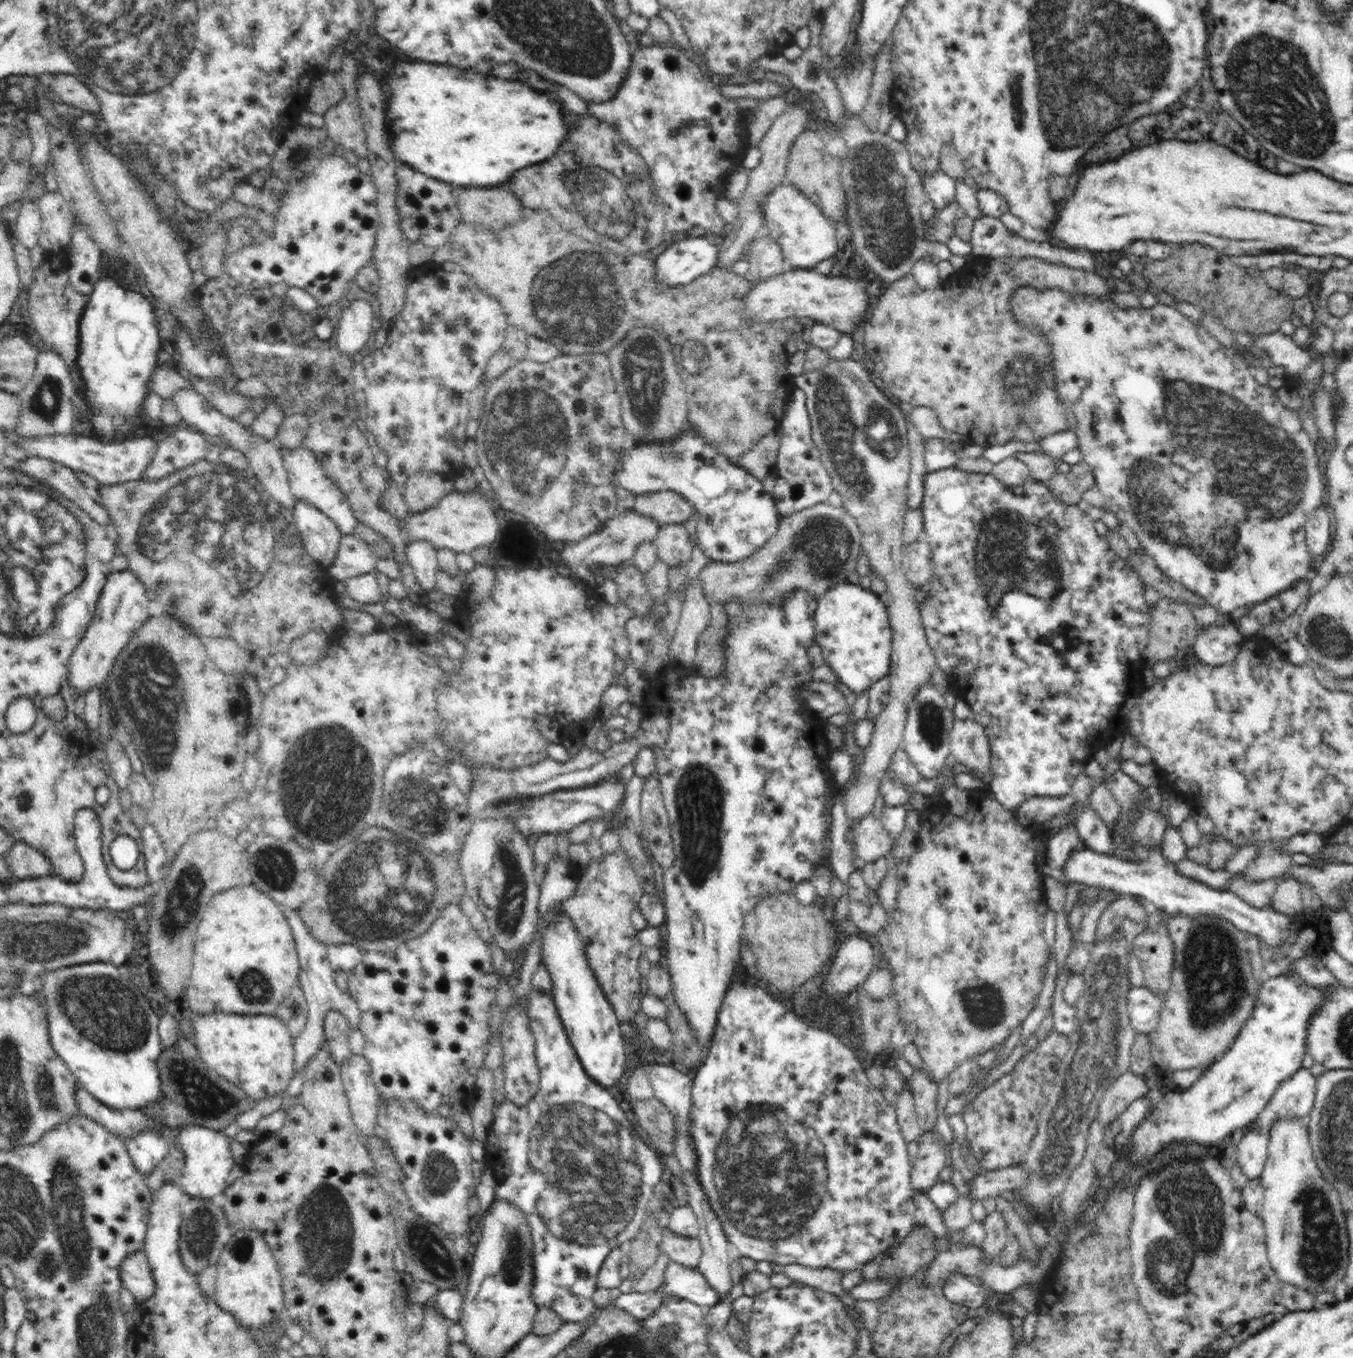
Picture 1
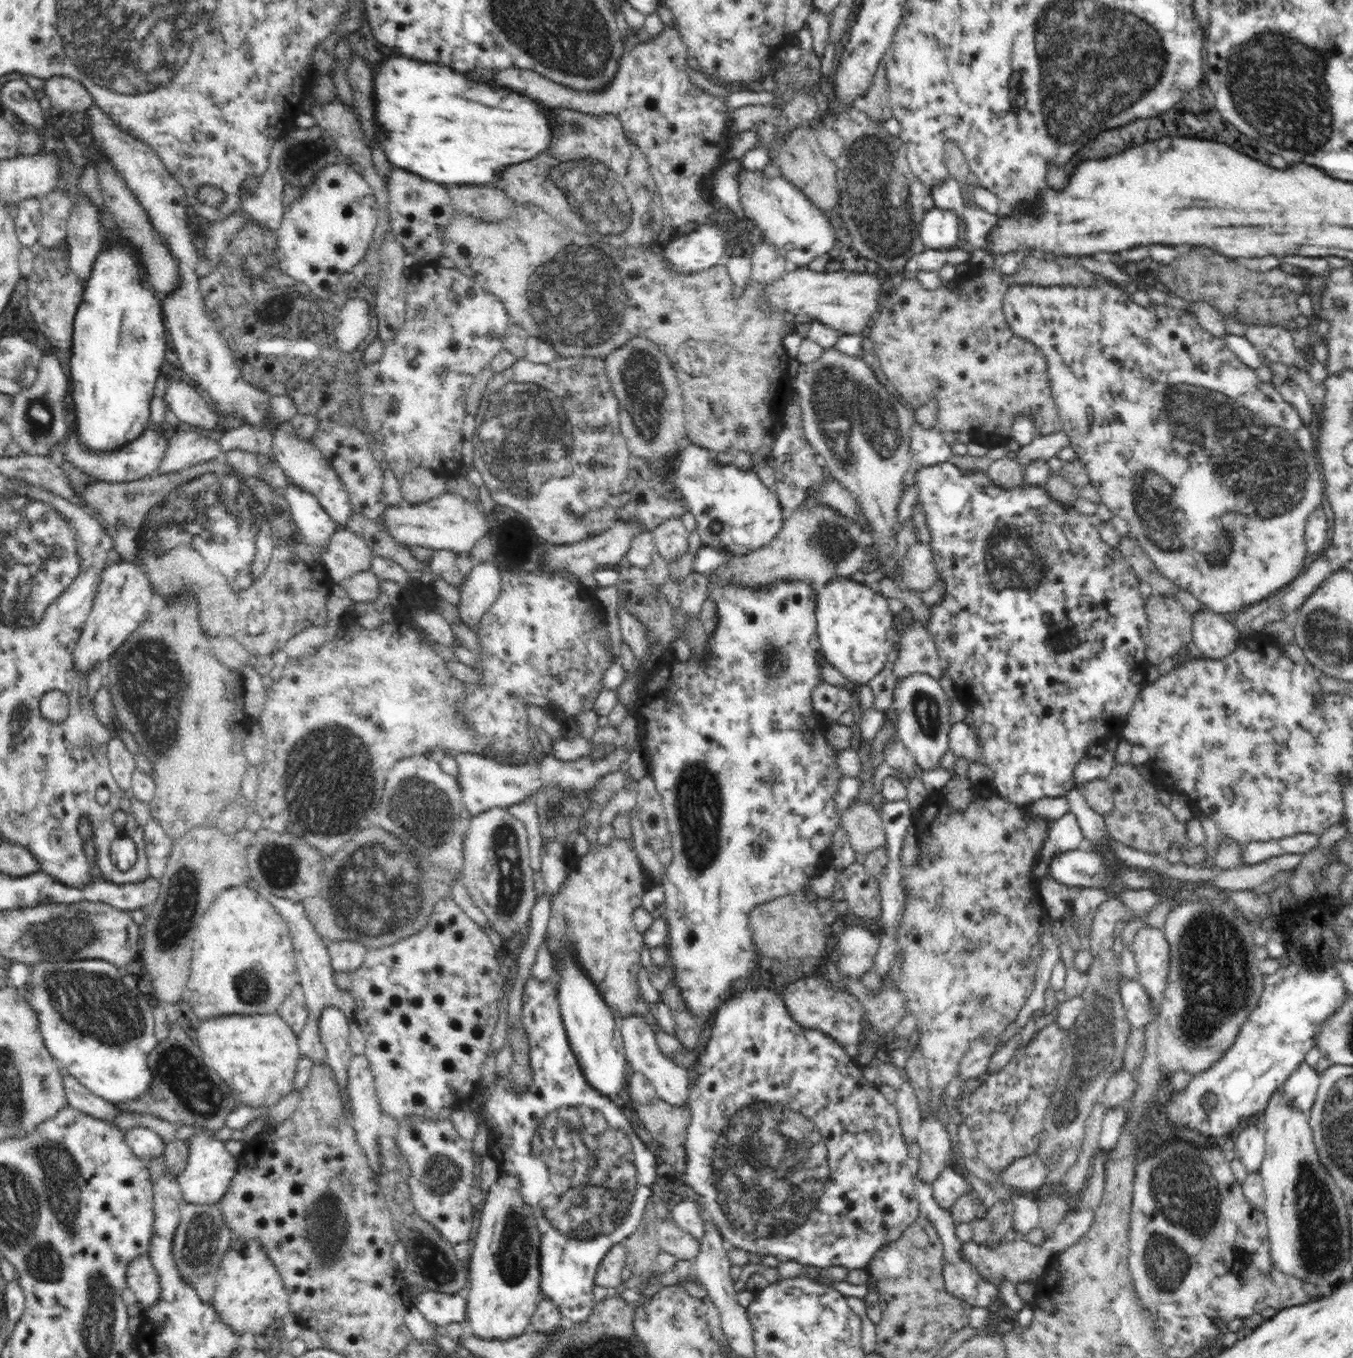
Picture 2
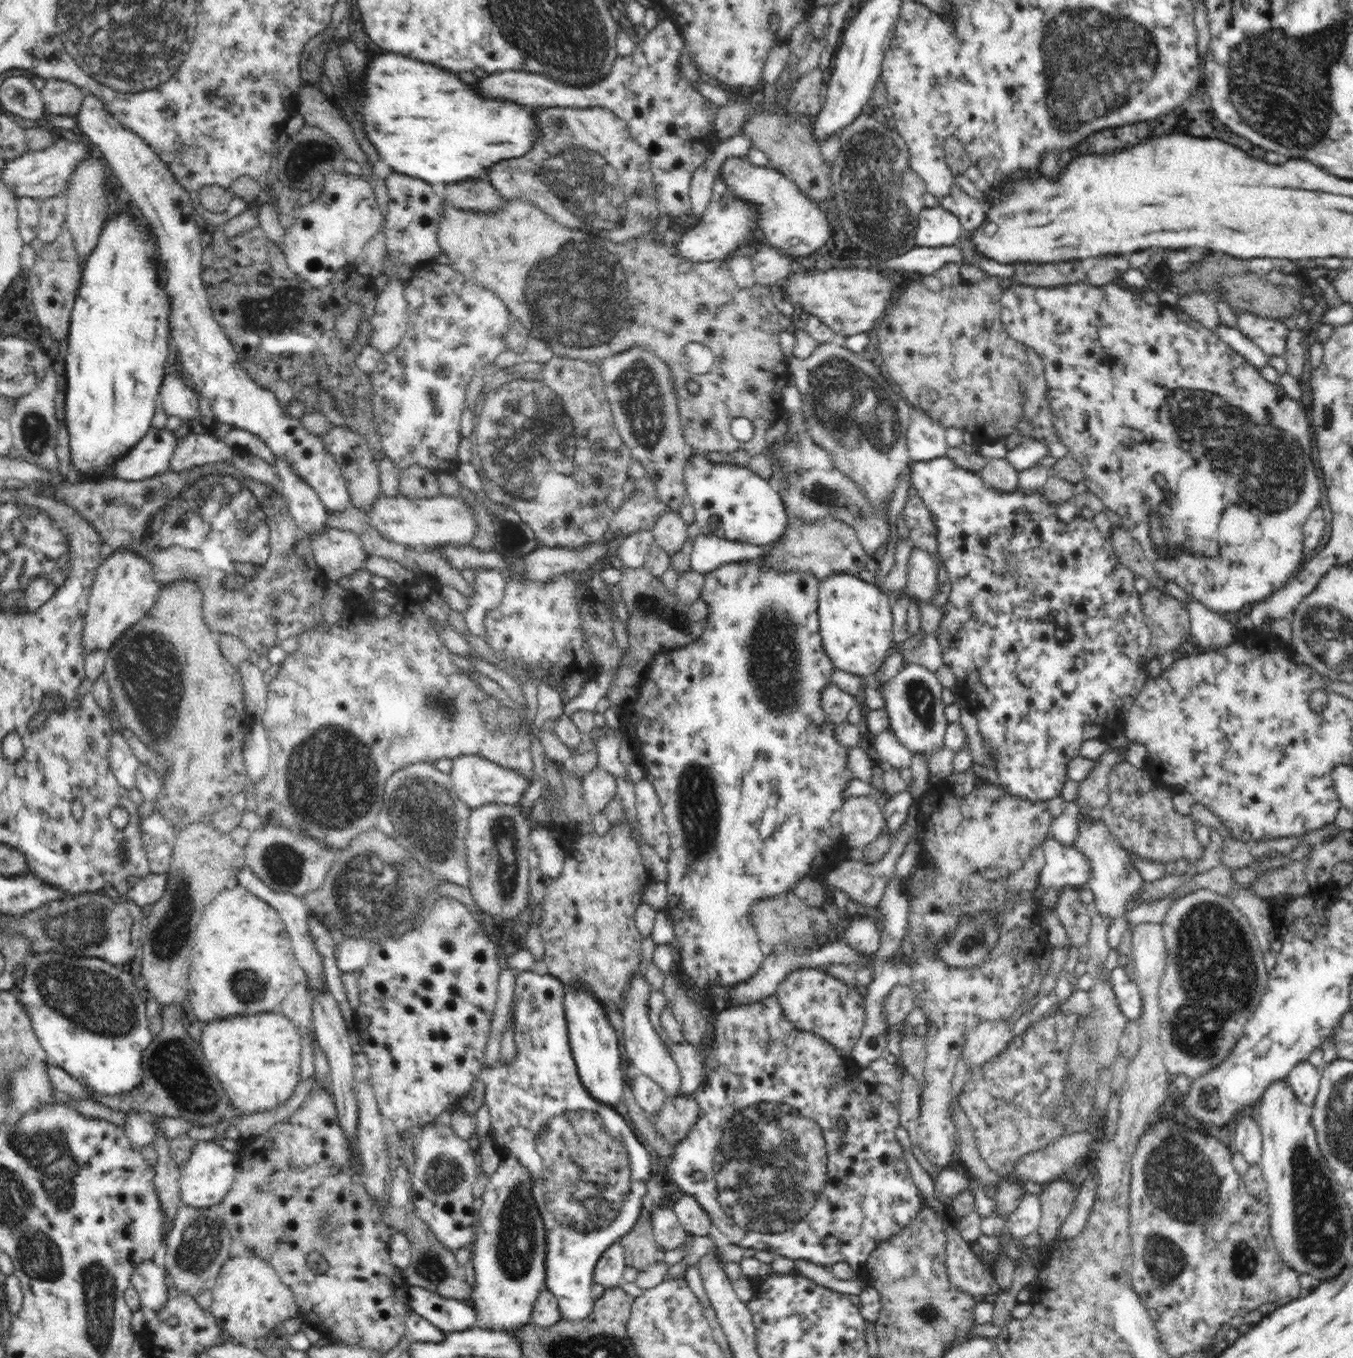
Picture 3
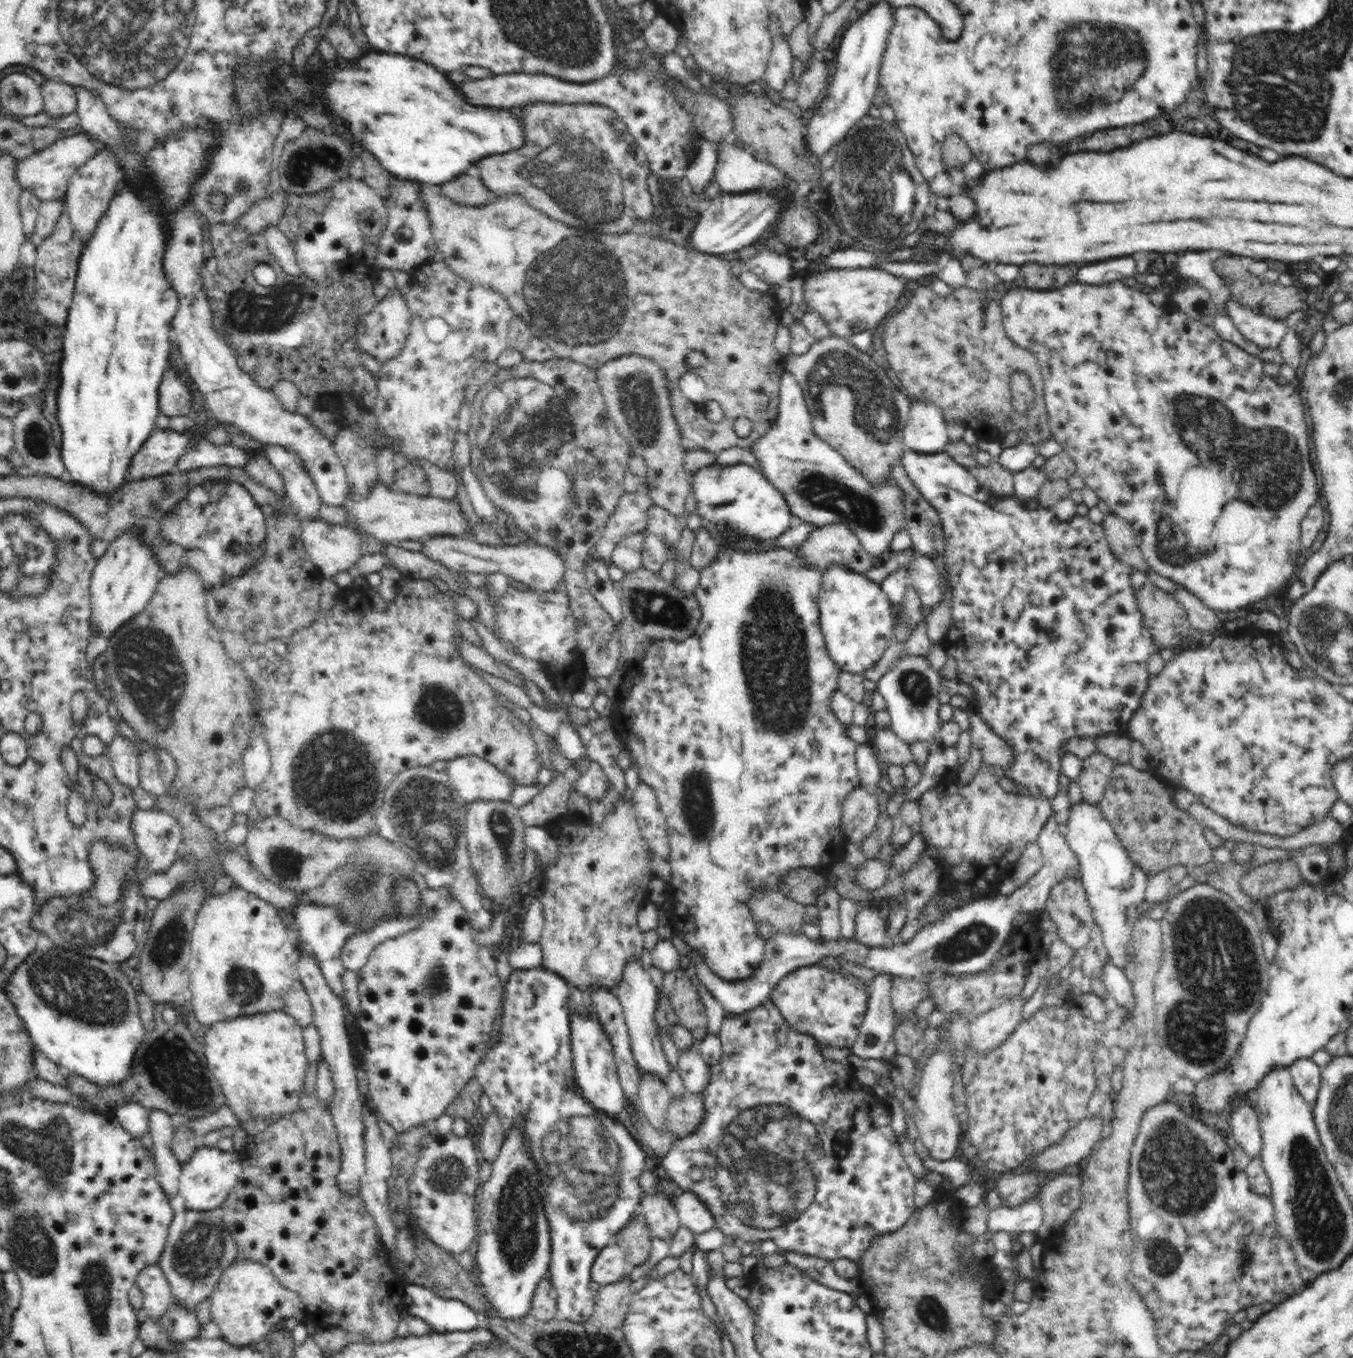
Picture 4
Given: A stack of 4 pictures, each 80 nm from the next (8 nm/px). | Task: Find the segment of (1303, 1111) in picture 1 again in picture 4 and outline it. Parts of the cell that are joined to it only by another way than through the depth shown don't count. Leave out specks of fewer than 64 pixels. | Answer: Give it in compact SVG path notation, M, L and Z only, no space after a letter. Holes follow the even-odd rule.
M1300 1058L1289 1066L1289 1071L1302 1098L1314 1104L1321 1085L1321 1067L1311 1058Z

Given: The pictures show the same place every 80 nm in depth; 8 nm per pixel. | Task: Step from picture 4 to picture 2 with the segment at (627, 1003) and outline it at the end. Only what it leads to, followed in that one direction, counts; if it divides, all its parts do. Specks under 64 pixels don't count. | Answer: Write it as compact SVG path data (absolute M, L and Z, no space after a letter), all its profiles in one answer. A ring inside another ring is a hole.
M640 1015L624 1017L619 1022L627 1062L634 1072L642 1073L652 1083L661 1101L668 1102L672 1106L684 1106L689 1099L688 1071L660 1050L651 1028L652 1026L648 1025Z

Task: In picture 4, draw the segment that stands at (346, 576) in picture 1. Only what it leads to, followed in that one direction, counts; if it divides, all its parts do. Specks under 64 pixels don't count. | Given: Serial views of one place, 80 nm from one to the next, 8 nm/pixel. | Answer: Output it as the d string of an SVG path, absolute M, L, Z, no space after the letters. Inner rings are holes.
M322 518L315 520L299 521L301 542L311 564L319 569L320 574L325 578L336 576L342 570L354 570L356 563L360 560L361 539L352 528L330 525Z

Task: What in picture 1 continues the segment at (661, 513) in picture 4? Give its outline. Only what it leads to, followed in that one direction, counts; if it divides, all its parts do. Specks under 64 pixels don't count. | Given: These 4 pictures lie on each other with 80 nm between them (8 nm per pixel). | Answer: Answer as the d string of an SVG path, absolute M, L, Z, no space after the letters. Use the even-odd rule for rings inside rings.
M682 523L660 527L654 544L657 558L669 566L683 566L685 563L687 565L694 548L693 537L688 535Z

